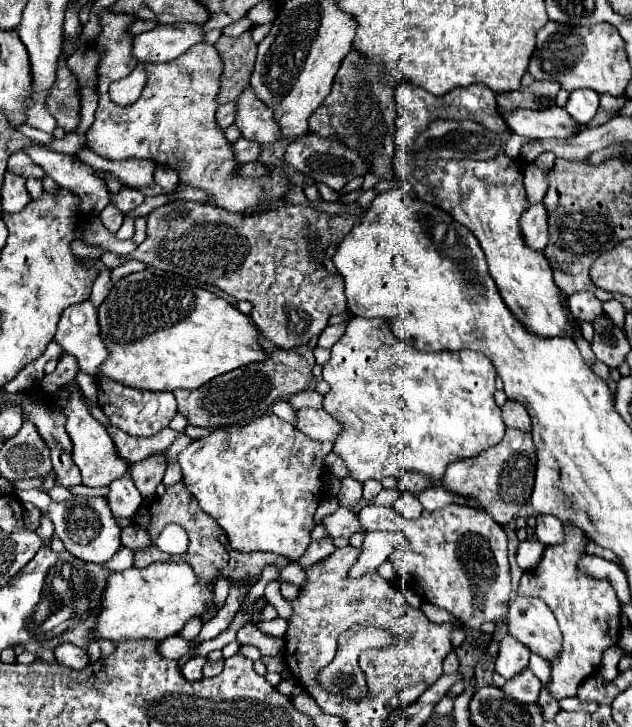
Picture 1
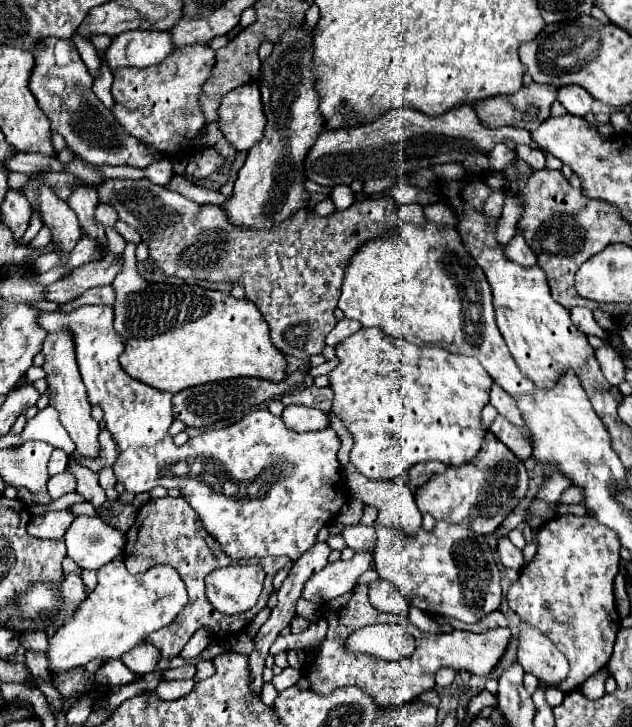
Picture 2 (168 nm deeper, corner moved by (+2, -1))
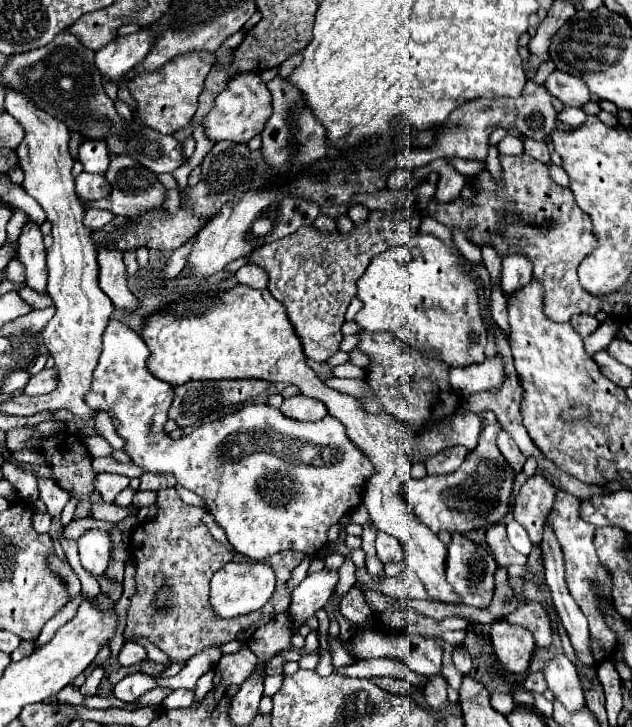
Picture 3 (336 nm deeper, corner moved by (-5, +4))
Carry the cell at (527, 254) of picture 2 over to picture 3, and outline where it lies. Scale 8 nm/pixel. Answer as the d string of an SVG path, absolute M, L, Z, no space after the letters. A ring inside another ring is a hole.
M507 255L503 257L503 273L501 273L501 289L509 297L509 293L519 291L523 285L531 281L531 261L521 255Z

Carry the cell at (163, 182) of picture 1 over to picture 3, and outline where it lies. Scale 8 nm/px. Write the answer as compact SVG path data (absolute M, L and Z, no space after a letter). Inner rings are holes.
M85 141L79 147L79 161L83 165L83 171L103 173L109 165L109 151L105 141Z

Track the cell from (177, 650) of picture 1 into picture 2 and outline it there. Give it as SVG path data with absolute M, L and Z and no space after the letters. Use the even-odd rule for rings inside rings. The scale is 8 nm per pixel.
M142 642L140 646L136 646L136 650L124 654L122 662L136 674L148 674L158 666L160 658L162 654L160 650L156 650L156 646L152 646L150 642Z

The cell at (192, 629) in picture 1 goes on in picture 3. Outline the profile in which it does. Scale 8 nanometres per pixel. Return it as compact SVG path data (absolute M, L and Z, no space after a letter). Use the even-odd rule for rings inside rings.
M175 489L159 491L157 505L159 515L147 523L139 523L131 533L131 555L137 561L137 591L127 611L125 635L131 635L131 639L147 637L165 655L169 655L173 663L187 663L205 647L221 647L229 641L247 643L261 625L269 623L289 607L291 593L287 591L287 581L291 579L291 571L305 559L303 553L295 551L275 553L269 559L277 577L277 589L265 607L249 613L247 617L217 619L209 607L209 581L215 571L229 561L235 561L233 545L227 541L223 527L215 525L207 509L185 505ZM163 585L171 585L171 601L167 601L167 609L151 613L151 601Z

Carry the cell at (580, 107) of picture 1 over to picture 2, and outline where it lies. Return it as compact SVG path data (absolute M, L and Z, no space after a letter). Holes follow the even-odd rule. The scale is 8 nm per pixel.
M562 86L558 90L558 102L574 116L586 116L592 108L594 98L580 86Z

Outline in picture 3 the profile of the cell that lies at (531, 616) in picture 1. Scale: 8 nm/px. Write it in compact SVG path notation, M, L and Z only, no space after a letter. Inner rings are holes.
M565 655L549 661L549 665L545 667L545 679L549 683L549 691L555 695L557 701L563 703L567 711L585 707L583 685L579 681L575 665Z

